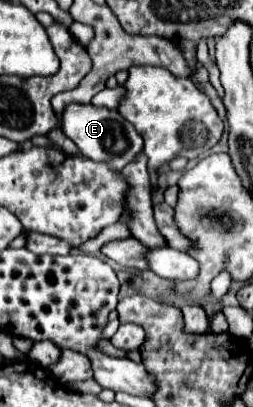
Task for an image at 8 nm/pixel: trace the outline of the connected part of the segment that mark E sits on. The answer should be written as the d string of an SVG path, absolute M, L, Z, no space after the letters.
M66 104L62 110L62 132L80 148L82 154L88 154L90 158L108 162L114 170L122 170L132 158L136 158L138 152L142 152L142 138L134 130L134 126L120 116L120 112L106 108L106 106L94 106L90 104Z

